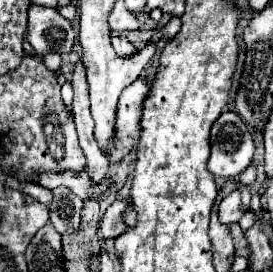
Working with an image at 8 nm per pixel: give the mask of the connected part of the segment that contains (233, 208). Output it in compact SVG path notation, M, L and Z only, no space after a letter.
M233 190L221 204L219 204L219 220L223 224L231 224L231 222L239 222L239 218L243 216L241 210L241 200L239 200L239 190Z

